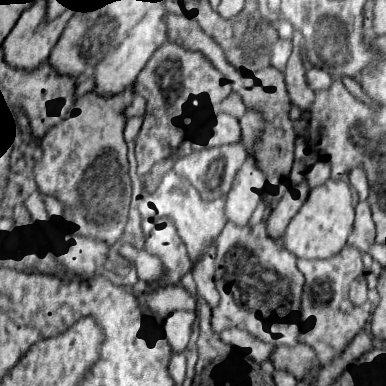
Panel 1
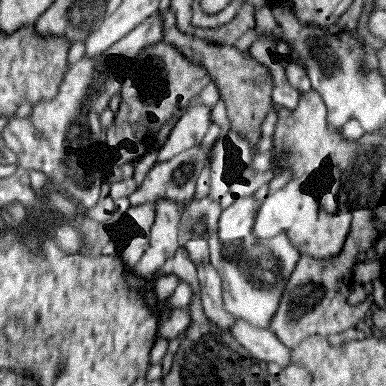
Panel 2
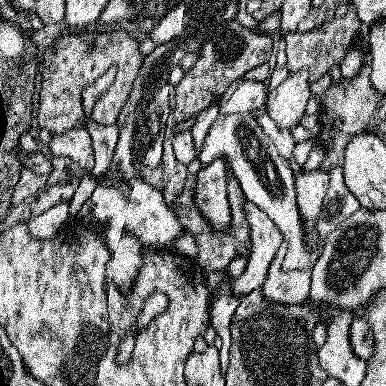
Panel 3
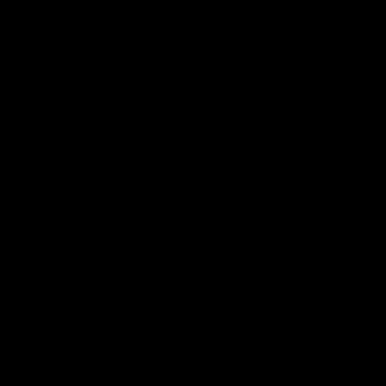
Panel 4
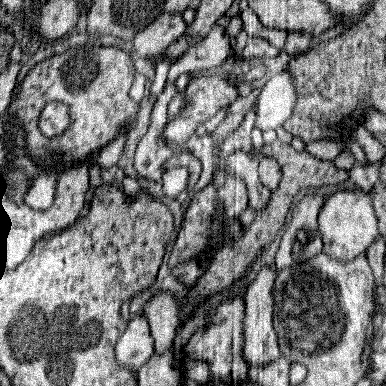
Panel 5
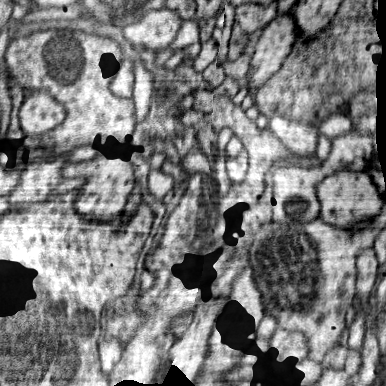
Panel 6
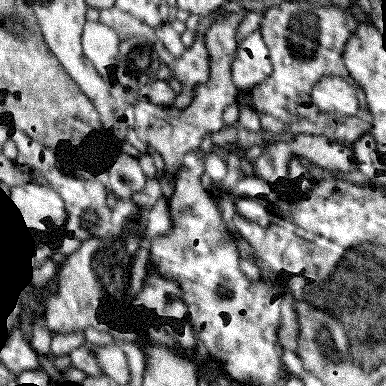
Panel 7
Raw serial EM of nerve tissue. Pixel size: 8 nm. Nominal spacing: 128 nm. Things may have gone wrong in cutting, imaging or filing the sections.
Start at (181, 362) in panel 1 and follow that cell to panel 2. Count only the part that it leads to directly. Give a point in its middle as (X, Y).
(158, 351)

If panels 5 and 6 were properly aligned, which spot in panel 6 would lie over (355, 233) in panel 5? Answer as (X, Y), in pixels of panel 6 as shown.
(350, 201)

